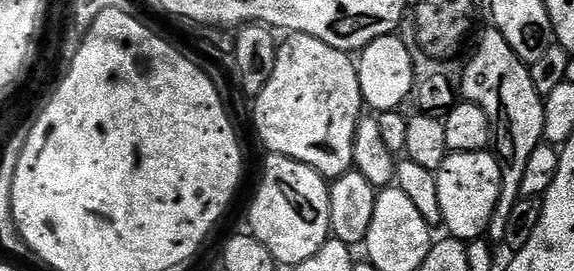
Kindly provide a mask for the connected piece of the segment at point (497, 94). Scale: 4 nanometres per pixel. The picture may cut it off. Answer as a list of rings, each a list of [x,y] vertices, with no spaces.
[[[494,26],[488,27],[488,32],[480,38],[475,53],[468,58],[467,65],[463,68],[461,96],[466,103],[481,106],[481,110],[485,110],[489,118],[491,144],[501,170],[497,210],[493,210],[489,236],[492,241],[502,242],[505,238],[505,226],[509,223],[509,214],[521,199],[521,177],[525,175],[529,154],[533,154],[533,150],[537,150],[537,146],[544,143],[543,97],[533,90],[528,65],[520,62],[517,54],[509,50],[509,42],[505,42],[505,38]]]

